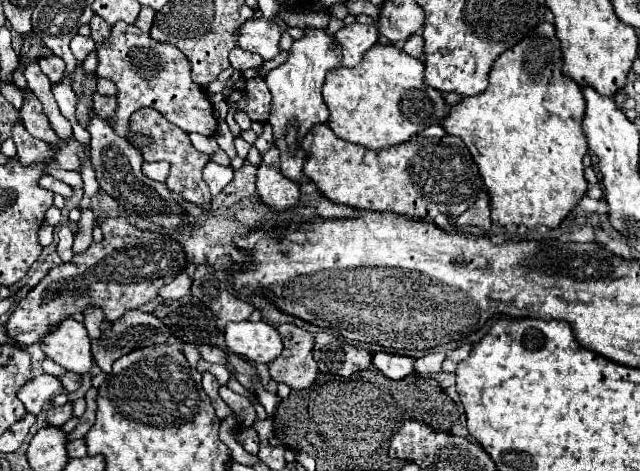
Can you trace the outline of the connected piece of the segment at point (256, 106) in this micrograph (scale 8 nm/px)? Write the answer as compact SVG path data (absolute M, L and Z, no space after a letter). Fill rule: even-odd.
M263 78L247 80L245 96L237 102L237 110L243 110L251 120L265 122L269 118L269 104L271 104L271 96L269 96L269 88L265 86L265 80ZM243 102L245 108L241 106Z

